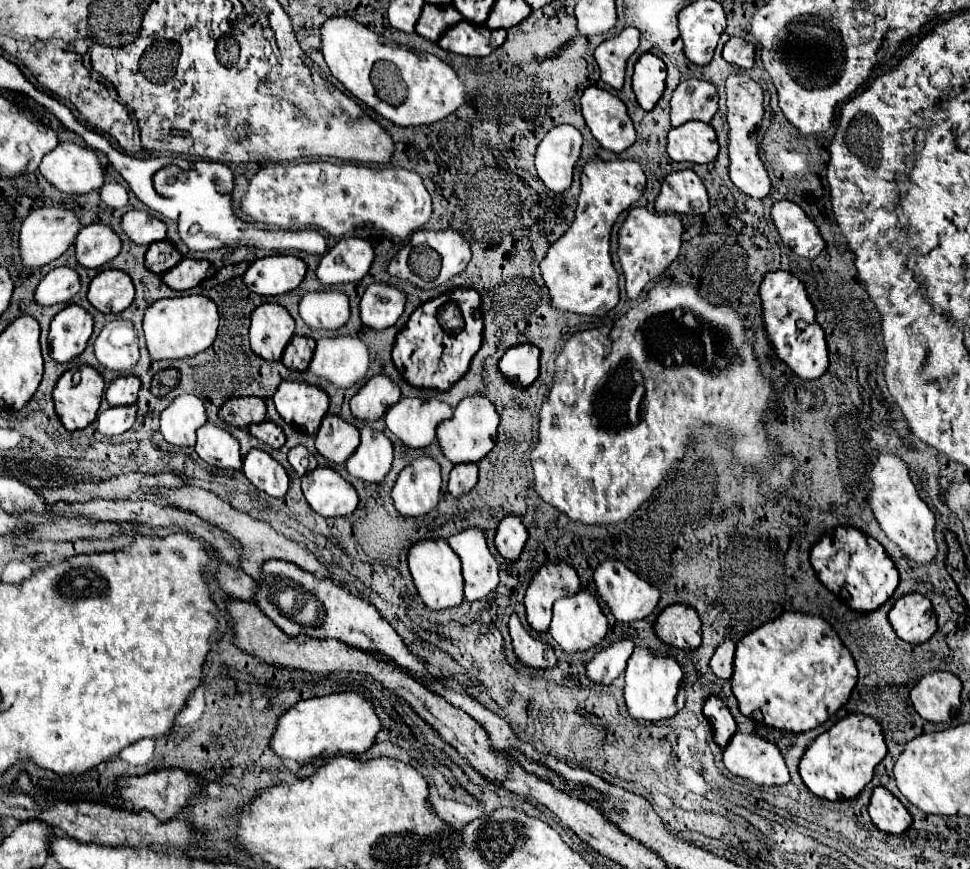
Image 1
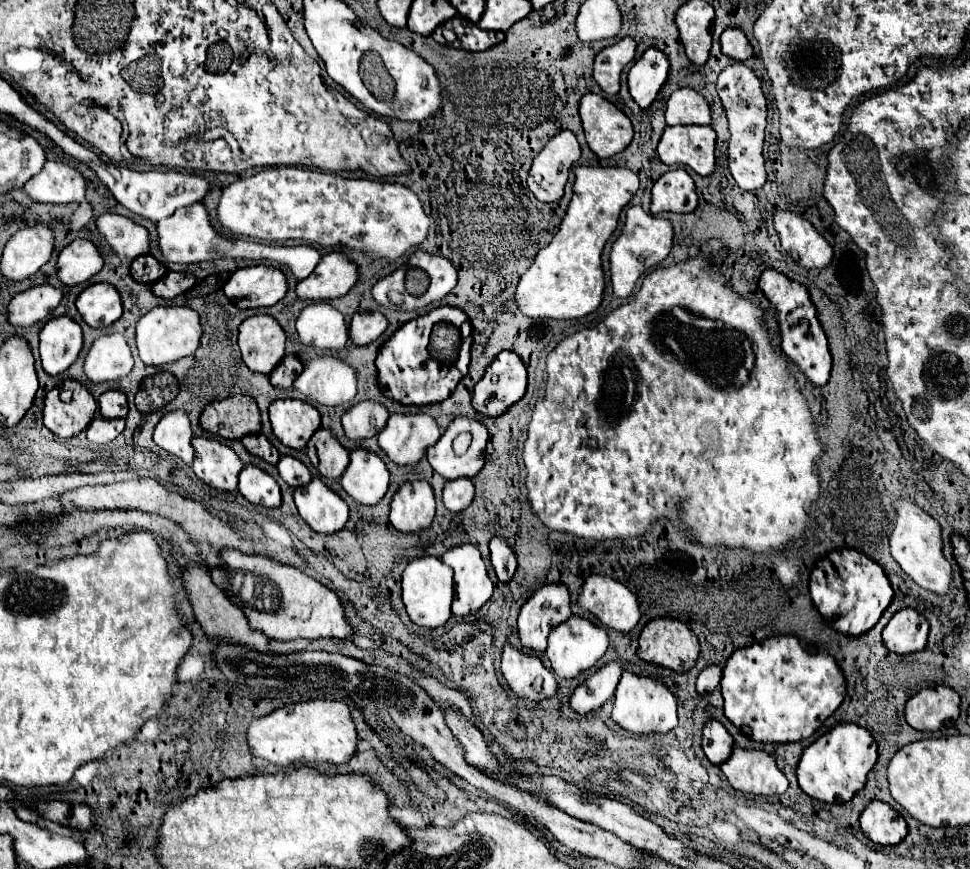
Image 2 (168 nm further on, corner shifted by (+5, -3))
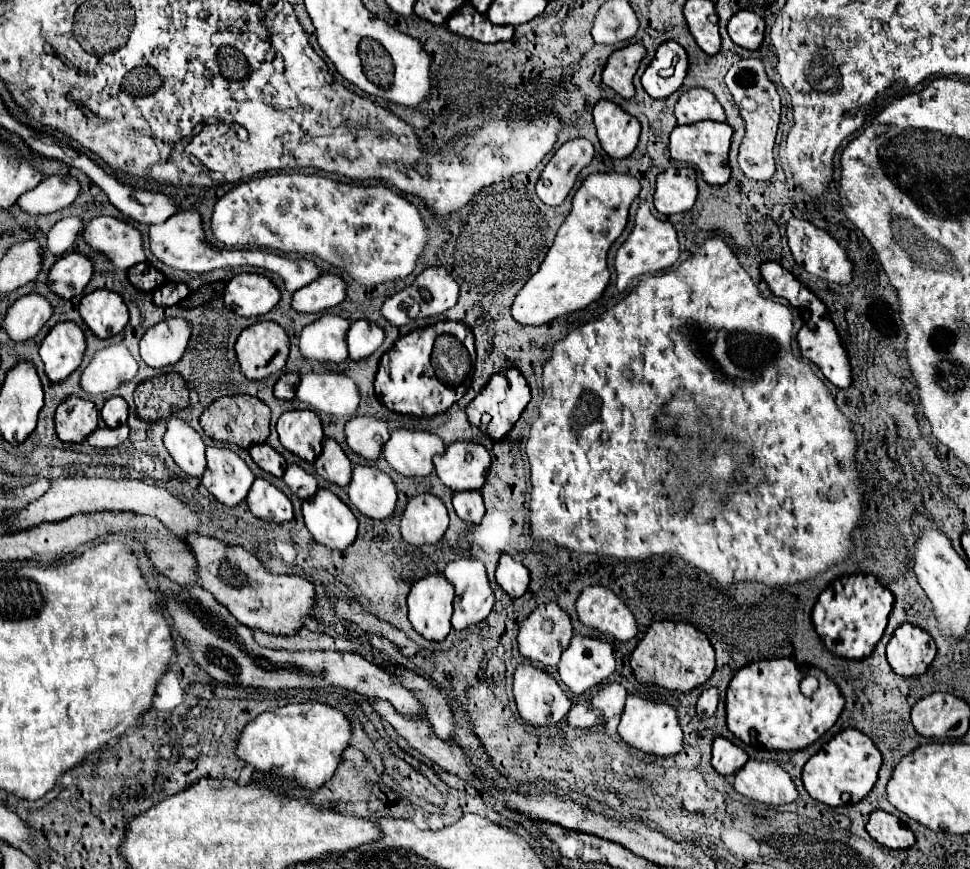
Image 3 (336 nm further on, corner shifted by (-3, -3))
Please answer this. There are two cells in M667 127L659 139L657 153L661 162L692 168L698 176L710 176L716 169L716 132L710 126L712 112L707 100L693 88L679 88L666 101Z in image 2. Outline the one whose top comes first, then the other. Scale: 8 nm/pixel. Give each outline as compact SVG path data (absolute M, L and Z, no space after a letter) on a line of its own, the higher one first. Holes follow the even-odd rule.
M679 88L666 101L666 123L677 125L710 125L712 112L707 100L693 88Z
M667 125L657 145L661 162L688 166L703 177L715 173L715 149L716 132L710 125Z

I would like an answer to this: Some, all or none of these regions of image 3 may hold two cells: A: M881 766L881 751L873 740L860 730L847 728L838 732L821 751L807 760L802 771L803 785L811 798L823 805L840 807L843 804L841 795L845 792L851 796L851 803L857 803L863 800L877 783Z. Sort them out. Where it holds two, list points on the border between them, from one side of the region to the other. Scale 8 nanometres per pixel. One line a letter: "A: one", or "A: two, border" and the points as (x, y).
A: one

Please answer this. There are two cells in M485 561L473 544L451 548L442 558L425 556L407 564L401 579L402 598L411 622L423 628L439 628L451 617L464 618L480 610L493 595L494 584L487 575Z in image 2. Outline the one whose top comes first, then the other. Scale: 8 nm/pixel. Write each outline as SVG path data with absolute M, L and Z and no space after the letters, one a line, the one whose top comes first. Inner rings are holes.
M473 544L451 548L441 558L453 570L452 617L464 618L480 610L493 595L494 584L487 575L485 561Z
M425 556L407 564L401 579L402 598L411 622L423 628L439 628L452 617L451 606L454 598L453 570L440 558Z

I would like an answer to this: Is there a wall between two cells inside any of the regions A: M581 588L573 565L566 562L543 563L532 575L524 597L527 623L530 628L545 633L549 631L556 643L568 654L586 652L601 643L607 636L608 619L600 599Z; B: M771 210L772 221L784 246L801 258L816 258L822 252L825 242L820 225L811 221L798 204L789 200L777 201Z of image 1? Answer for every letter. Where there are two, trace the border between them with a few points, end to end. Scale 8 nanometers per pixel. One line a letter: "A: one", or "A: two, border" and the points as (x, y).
A: two, border (580, 587), (573, 594), (562, 596), (552, 605), (551, 619), (548, 625), (549, 630)
B: one

